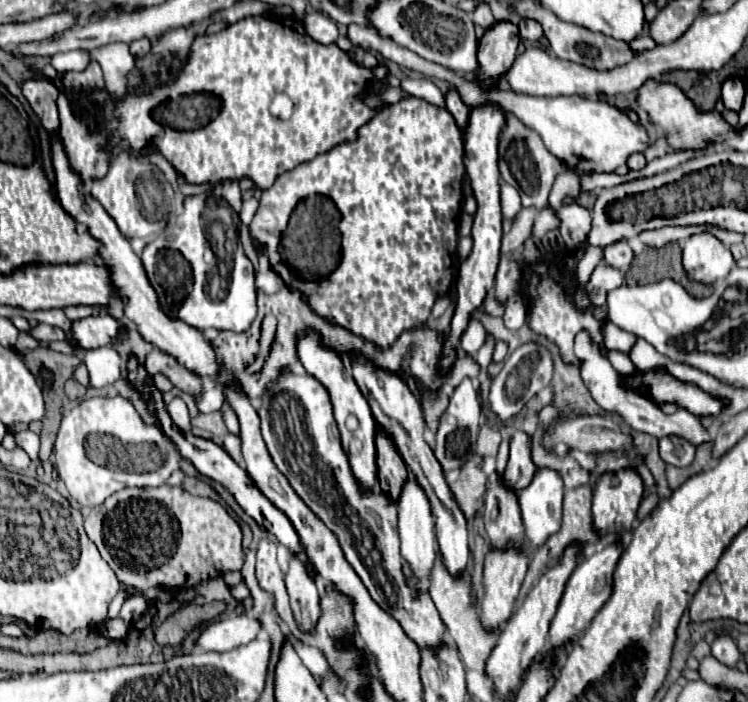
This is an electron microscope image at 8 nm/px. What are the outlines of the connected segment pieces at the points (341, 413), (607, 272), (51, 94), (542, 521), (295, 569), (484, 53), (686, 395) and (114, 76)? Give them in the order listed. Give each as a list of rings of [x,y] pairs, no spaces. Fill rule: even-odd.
[[[309,332],[303,338],[299,338],[297,352],[305,370],[311,376],[315,376],[329,392],[333,404],[333,416],[341,436],[341,446],[349,458],[351,474],[363,492],[371,492],[377,486],[377,450],[375,450],[377,424],[373,422],[373,414],[369,414],[369,404],[365,402],[365,396],[361,394],[361,390],[357,390],[357,382],[353,382],[353,376],[345,370],[343,358],[333,354],[333,350],[325,350],[317,334]]]
[[[601,264],[597,266],[597,270],[593,272],[593,278],[589,280],[589,286],[585,286],[589,298],[593,304],[601,306],[605,304],[607,300],[607,294],[619,286],[623,286],[623,272],[607,266],[607,264]]]
[[[35,76],[27,82],[23,82],[23,96],[27,98],[33,112],[39,116],[43,128],[49,132],[49,138],[53,140],[59,130],[59,118],[57,118],[57,96],[59,90],[53,86],[51,80],[41,80],[41,76]]]
[[[537,470],[529,490],[519,498],[529,552],[541,548],[561,528],[563,482],[555,470]]]
[[[293,554],[289,562],[289,572],[285,574],[285,584],[297,626],[303,632],[313,634],[317,620],[321,616],[319,594],[315,582],[309,578],[309,574],[305,574],[305,570],[301,570],[301,562],[297,562]]]
[[[497,22],[483,34],[477,50],[477,84],[481,90],[497,88],[501,76],[513,66],[517,44],[519,30],[511,22]]]
[[[655,368],[647,372],[635,370],[635,374],[631,376],[621,376],[621,384],[627,390],[635,390],[635,392],[645,388],[653,404],[657,406],[677,404],[679,408],[685,408],[697,418],[721,416],[723,408],[727,406],[727,400],[713,398],[709,392],[701,390],[699,386],[673,378],[665,368]]]
[[[105,44],[91,52],[91,58],[97,60],[103,68],[105,86],[113,96],[124,96],[129,72],[135,68],[135,58],[129,54],[127,44]]]

